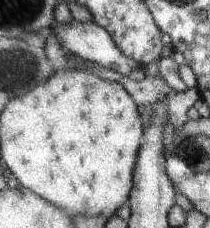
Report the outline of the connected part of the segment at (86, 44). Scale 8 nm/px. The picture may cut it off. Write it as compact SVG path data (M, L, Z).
M75 21L73 24L55 24L49 31L55 32L55 36L61 38L63 47L68 52L73 52L73 54L85 58L87 61L95 62L115 71L117 74L127 76L139 82L148 77L146 68L139 64L137 60L127 56L127 54L121 50L121 46L115 42L113 34L108 32L103 26L100 26L96 21L85 23Z

